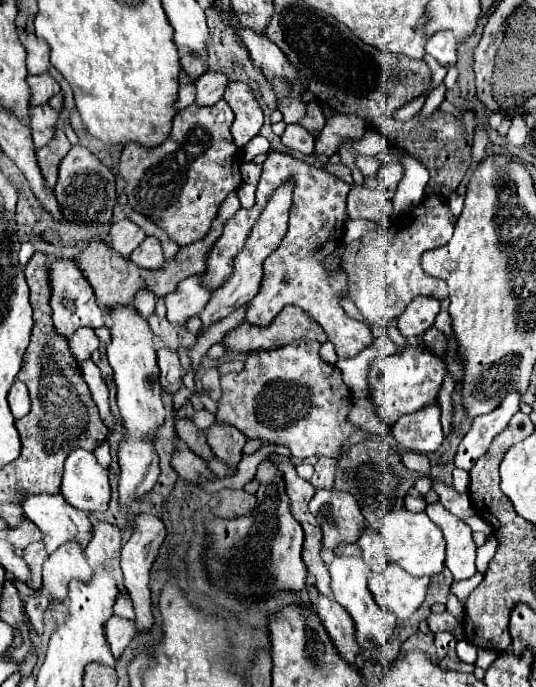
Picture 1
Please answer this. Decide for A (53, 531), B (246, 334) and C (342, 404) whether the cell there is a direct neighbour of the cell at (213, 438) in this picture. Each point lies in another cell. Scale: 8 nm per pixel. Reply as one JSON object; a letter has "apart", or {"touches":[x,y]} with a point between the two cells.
{"A":"apart","B":"apart","C":{"touches":[233,427]}}

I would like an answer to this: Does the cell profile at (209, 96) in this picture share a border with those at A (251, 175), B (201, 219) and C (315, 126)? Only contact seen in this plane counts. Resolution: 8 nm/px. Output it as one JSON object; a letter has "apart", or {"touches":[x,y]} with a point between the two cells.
{"A":"apart","B":{"touches":[207,105]},"C":"apart"}

